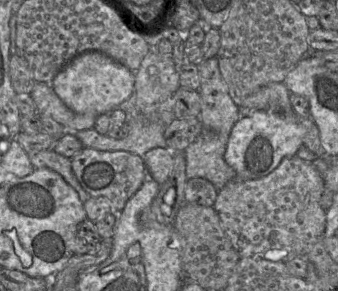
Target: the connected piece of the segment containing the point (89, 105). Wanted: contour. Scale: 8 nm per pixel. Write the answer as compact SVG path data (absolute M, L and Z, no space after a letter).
M85 51L68 61L56 74L51 87L63 103L73 112L85 115L110 113L117 107L124 107L134 93L135 73L123 64L98 51Z

